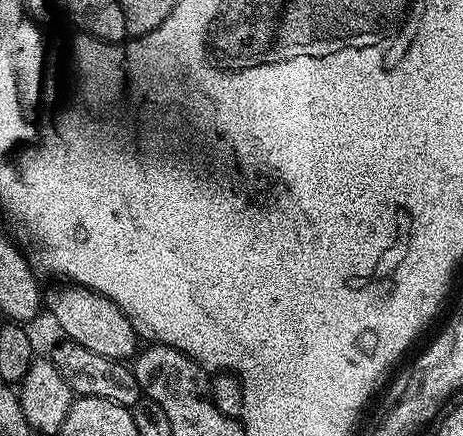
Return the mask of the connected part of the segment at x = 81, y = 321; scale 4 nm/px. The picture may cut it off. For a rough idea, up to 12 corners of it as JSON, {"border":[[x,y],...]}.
{"border":[[81,285],[49,292],[65,338],[129,360],[138,332],[111,299]]}

